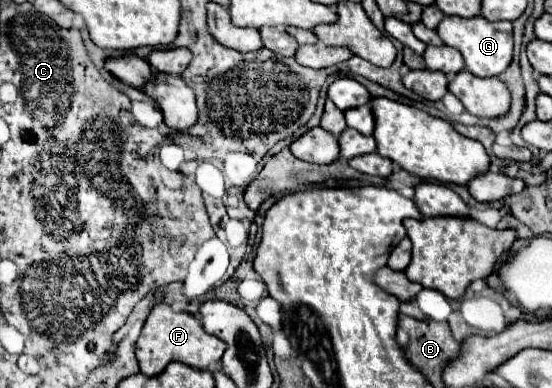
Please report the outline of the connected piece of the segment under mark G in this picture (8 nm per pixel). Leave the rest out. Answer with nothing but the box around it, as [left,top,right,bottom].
[437,16,513,76]

